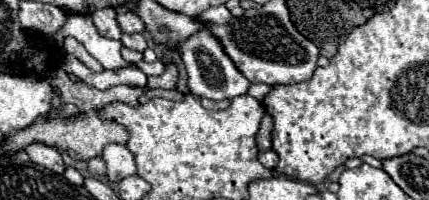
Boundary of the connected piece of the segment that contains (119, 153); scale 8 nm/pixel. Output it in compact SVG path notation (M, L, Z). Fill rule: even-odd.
M108 144L102 152L102 158L106 160L106 176L110 182L120 182L122 178L136 174L136 162L126 144Z

